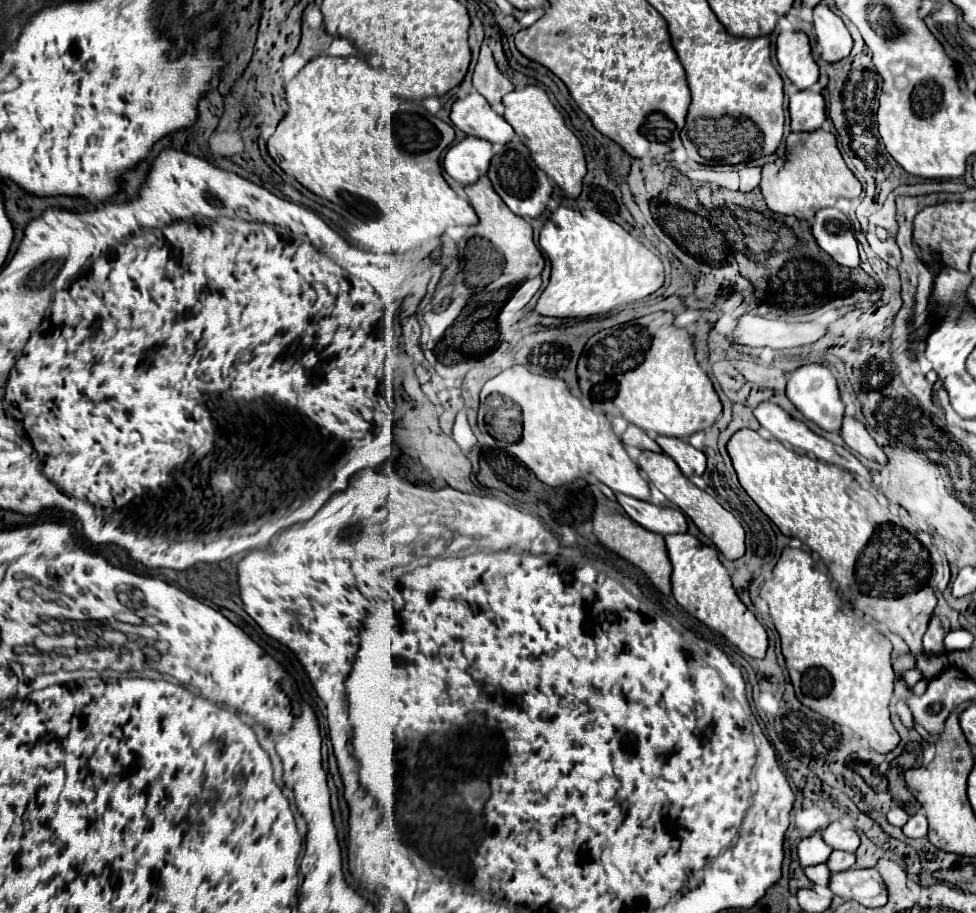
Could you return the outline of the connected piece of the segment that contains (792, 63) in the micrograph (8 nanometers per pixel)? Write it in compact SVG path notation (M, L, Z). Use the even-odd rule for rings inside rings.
M782 31L776 41L776 57L784 75L798 89L810 89L818 81L818 65L812 59L812 49L806 33Z

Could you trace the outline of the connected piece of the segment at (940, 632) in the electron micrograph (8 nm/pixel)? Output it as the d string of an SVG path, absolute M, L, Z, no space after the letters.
M934 615L932 617L932 621L930 621L930 625L928 625L928 631L926 631L926 635L924 635L924 653L944 653L946 649L944 649L944 635L946 635L946 631L944 631L944 627L942 627L942 621Z

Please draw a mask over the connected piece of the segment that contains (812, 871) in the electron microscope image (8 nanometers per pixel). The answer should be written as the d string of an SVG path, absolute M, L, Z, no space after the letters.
M814 865L814 867L806 867L804 869L804 875L816 883L816 885L828 885L830 881L830 871L826 865Z

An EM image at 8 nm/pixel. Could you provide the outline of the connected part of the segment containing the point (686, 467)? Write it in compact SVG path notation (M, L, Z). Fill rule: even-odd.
M662 435L662 437L656 437L656 443L662 447L662 451L666 455L670 455L678 463L680 471L686 477L704 473L704 469L706 469L706 455L700 449L692 447L688 441Z

